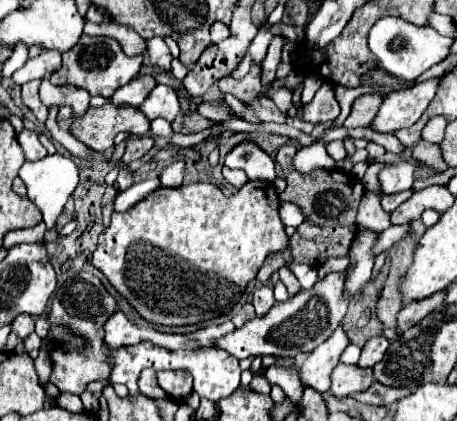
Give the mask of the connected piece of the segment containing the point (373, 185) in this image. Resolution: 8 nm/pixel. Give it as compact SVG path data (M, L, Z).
M371 163L369 169L367 169L367 173L365 173L365 177L361 179L363 187L365 187L367 191L377 193L379 197L383 197L383 195L379 193L379 179L377 179L377 173L379 173L379 169L383 169L383 167L387 167L387 163Z

